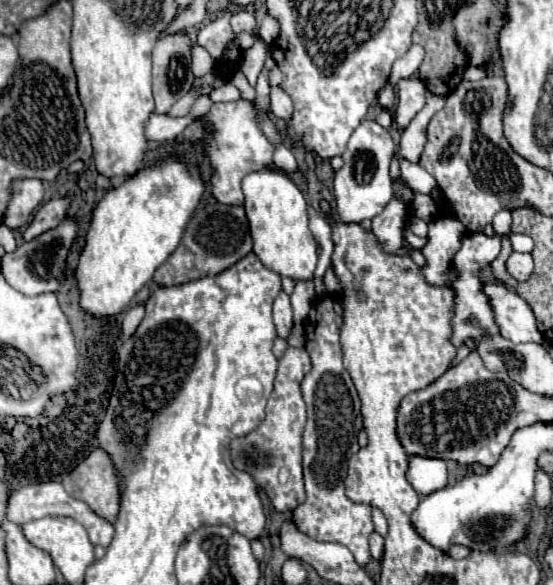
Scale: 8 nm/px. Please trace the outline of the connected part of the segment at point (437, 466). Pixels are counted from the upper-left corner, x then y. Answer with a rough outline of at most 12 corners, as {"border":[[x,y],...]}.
{"border":[[408,455],[406,479],[420,495],[448,485],[444,459]]}

